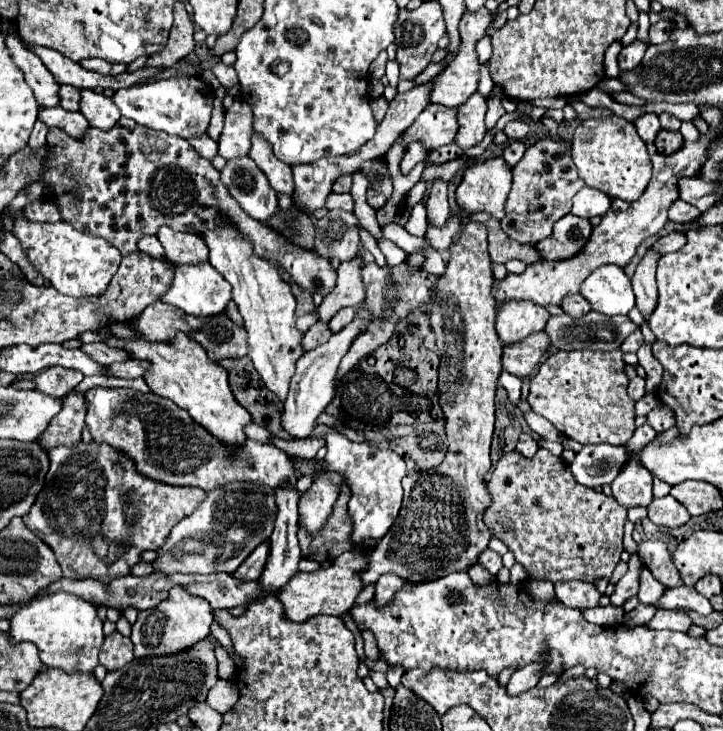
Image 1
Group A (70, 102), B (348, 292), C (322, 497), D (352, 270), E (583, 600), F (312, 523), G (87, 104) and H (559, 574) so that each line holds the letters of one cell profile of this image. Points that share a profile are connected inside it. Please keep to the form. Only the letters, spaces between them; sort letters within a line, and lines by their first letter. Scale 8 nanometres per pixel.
A
B D
C F
E
G
H

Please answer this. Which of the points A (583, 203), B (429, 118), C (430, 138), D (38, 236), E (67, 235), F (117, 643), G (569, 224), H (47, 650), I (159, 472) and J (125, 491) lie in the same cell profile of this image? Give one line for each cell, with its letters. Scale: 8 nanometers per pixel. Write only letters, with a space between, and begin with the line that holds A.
A
B C
D E
F
G
H
I
J

